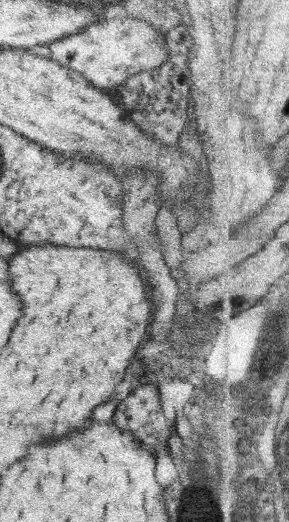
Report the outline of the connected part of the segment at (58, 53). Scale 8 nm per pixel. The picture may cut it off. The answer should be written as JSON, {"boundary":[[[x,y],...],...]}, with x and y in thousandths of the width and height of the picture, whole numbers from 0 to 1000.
{"boundary":[[[353,34],[263,65],[166,84],[176,115],[277,140],[304,159],[363,174],[415,169],[443,149],[502,136],[557,130],[581,117],[574,61],[498,36]]]}

